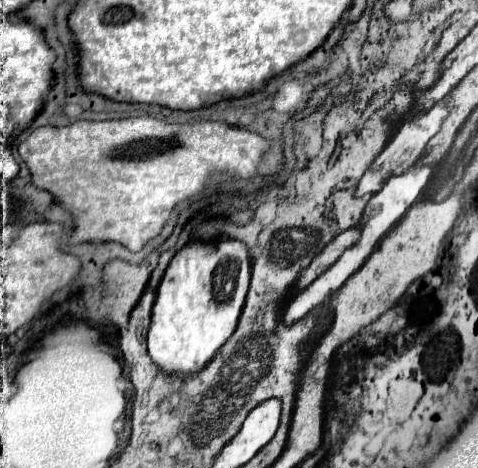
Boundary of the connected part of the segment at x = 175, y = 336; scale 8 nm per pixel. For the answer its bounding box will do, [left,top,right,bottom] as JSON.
[148,239,252,375]

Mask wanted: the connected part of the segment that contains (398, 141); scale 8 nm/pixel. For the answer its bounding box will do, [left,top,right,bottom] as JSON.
[354,101,446,197]

